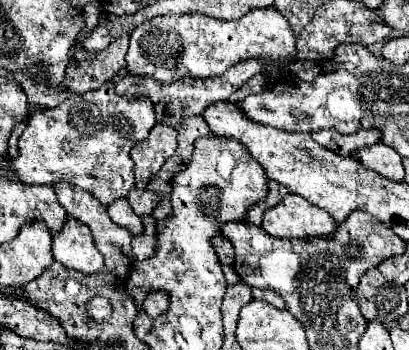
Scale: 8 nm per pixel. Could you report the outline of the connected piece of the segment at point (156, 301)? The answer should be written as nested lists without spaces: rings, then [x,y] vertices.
[[[152,292],[148,294],[148,298],[144,300],[144,310],[150,318],[160,316],[160,312],[164,312],[168,308],[168,296],[164,292]]]

